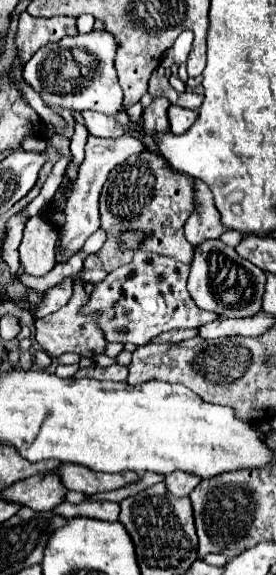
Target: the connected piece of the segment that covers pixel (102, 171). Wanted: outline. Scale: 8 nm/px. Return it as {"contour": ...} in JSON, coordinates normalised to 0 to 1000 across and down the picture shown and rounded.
{"contour":[[[315,238],[308,249],[308,280],[286,290],[286,311],[264,318],[264,329],[250,336],[243,357],[236,357],[236,391],[214,398],[207,426],[199,426],[199,454],[236,457],[250,454],[308,423],[308,416],[359,398],[359,336],[373,329],[373,318],[388,315],[395,297],[446,283],[467,270],[496,270],[518,263],[518,252],[475,238],[424,238],[424,242],[359,242],[359,238]]]}

